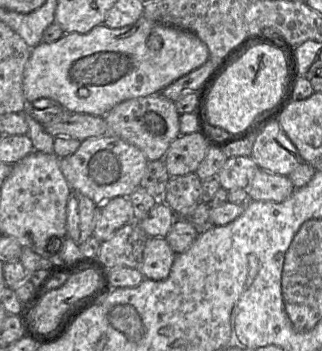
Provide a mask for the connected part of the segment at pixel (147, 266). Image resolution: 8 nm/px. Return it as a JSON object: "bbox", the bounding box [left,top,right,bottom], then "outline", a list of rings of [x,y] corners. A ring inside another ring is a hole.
{"bbox":[140,237,176,280],"outline":[[[149,237],[140,270],[145,278],[165,280],[170,274],[176,255],[165,237]]]}

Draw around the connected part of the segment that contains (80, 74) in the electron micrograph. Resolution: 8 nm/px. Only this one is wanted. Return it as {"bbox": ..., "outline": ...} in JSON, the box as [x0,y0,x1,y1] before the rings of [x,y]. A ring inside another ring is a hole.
{"bbox":[23,16,209,117],"outline":[[[141,16],[134,24],[123,28],[112,29],[102,24],[85,34],[64,34],[55,42],[35,46],[23,72],[23,94],[26,102],[49,98],[68,112],[104,117],[125,100],[161,92],[179,78],[203,66],[209,59],[208,46],[194,33]]]}

